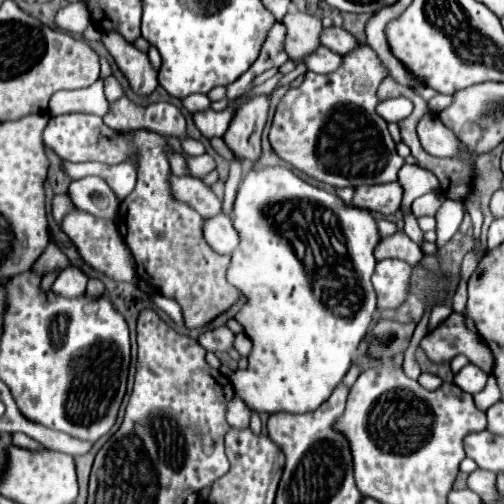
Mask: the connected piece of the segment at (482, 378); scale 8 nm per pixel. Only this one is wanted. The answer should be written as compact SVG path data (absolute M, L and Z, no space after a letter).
M468 364L468 366L464 366L464 368L454 376L454 382L456 382L456 386L460 386L464 392L476 394L476 392L480 392L480 390L486 386L486 378L488 378L486 372L482 372L482 370L476 368L474 364Z

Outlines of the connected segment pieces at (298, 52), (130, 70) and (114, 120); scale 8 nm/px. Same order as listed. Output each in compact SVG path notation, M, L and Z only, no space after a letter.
M296 10L296 12L288 12L282 24L286 26L284 52L292 60L302 60L306 54L314 52L320 46L320 40L318 40L322 32L320 18Z
M116 32L102 34L102 42L104 42L106 50L112 54L112 58L114 58L116 66L120 68L120 72L124 74L124 78L128 80L130 88L138 96L152 94L154 88L158 86L158 74L150 66L148 56L144 52L136 50L132 44L128 44Z
M126 96L112 106L112 112L104 116L104 122L116 132L148 128L158 134L170 134L176 138L186 136L186 120L182 112L168 102L152 104L148 108L134 106Z

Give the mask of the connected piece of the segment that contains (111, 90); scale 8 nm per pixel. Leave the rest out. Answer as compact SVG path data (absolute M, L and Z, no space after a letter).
M114 76L104 78L104 94L106 94L106 98L108 98L110 102L116 102L116 100L120 100L120 98L124 96L122 86L118 84L118 80L116 80Z

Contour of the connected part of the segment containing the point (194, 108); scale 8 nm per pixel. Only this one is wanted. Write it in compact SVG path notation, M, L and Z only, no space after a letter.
M192 94L192 96L186 96L182 100L182 106L188 112L200 112L200 110L206 110L210 106L210 100L206 94Z

